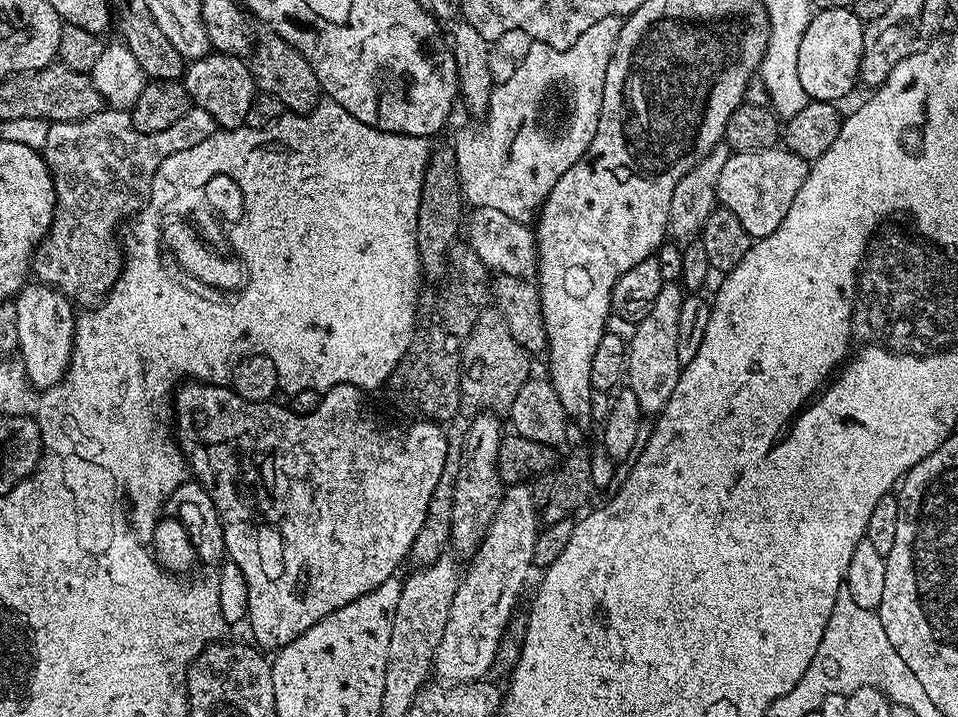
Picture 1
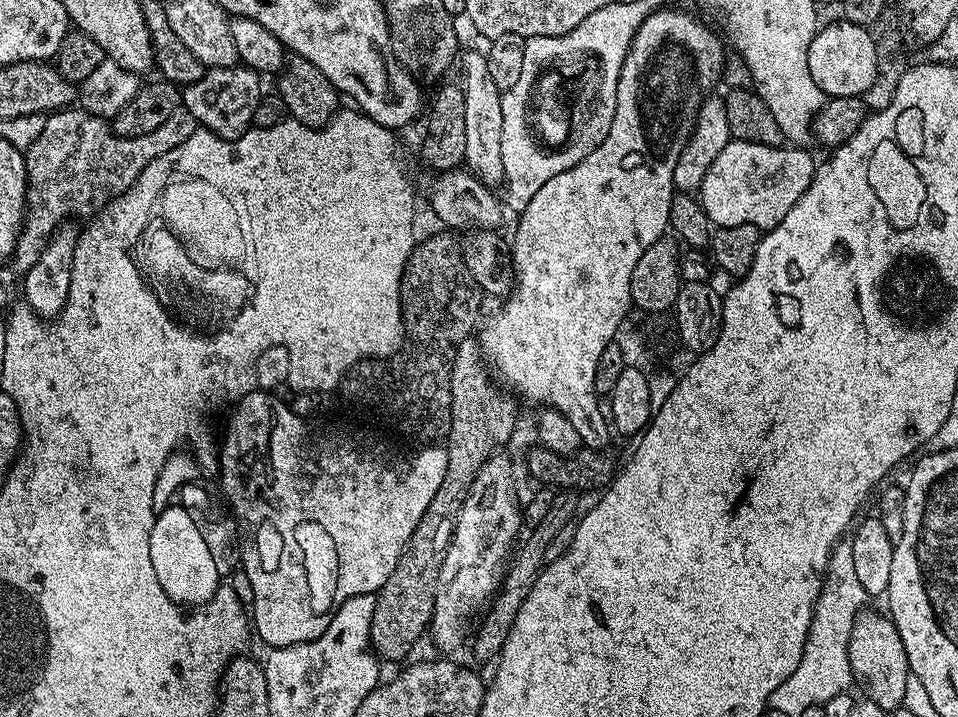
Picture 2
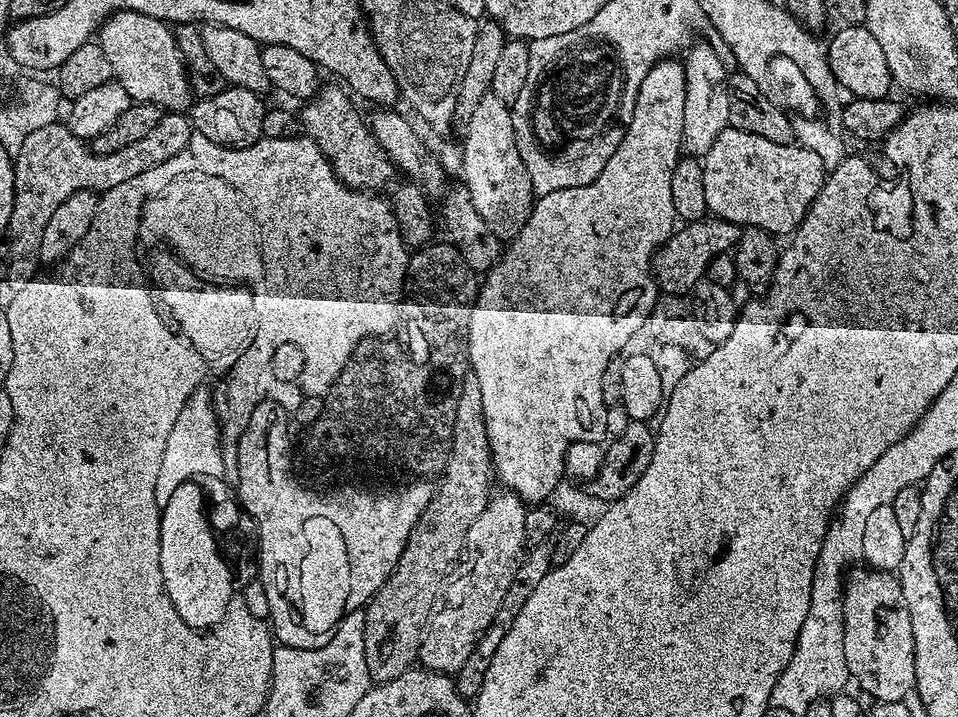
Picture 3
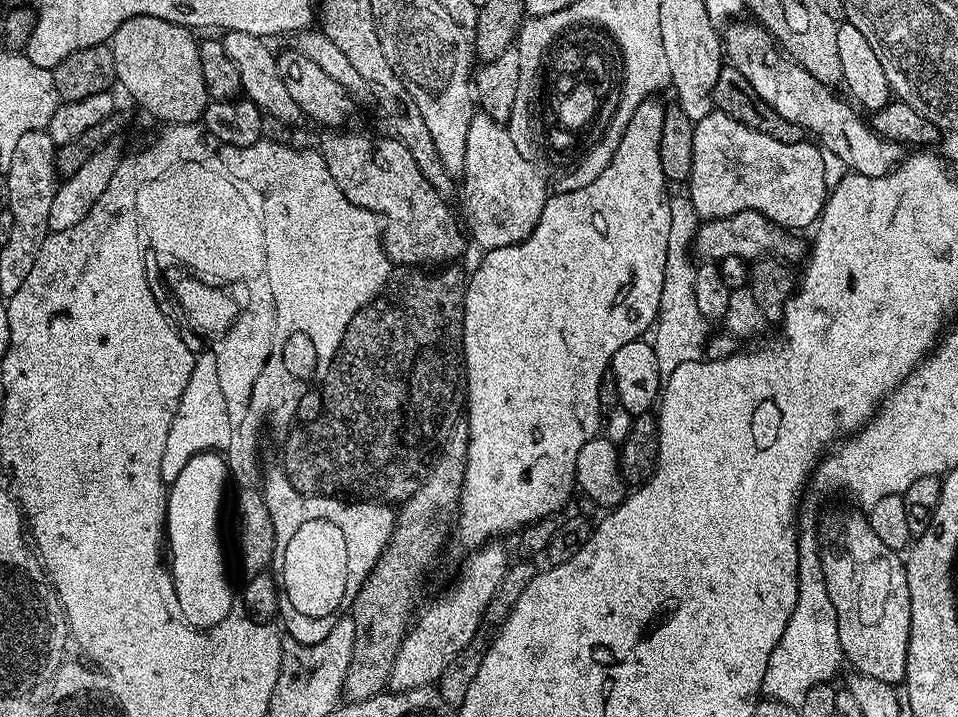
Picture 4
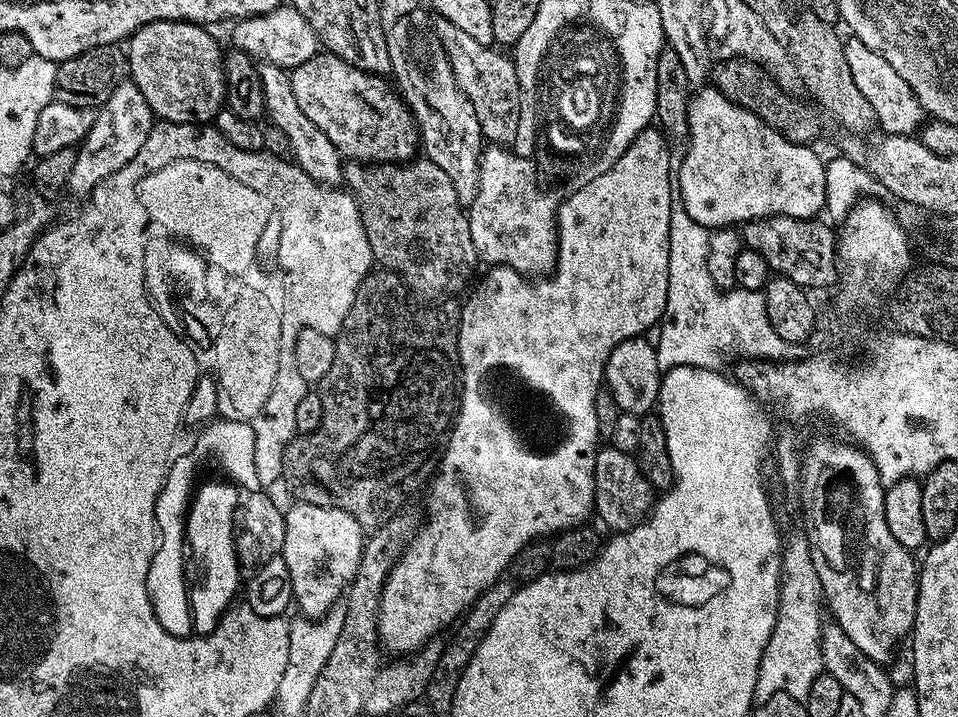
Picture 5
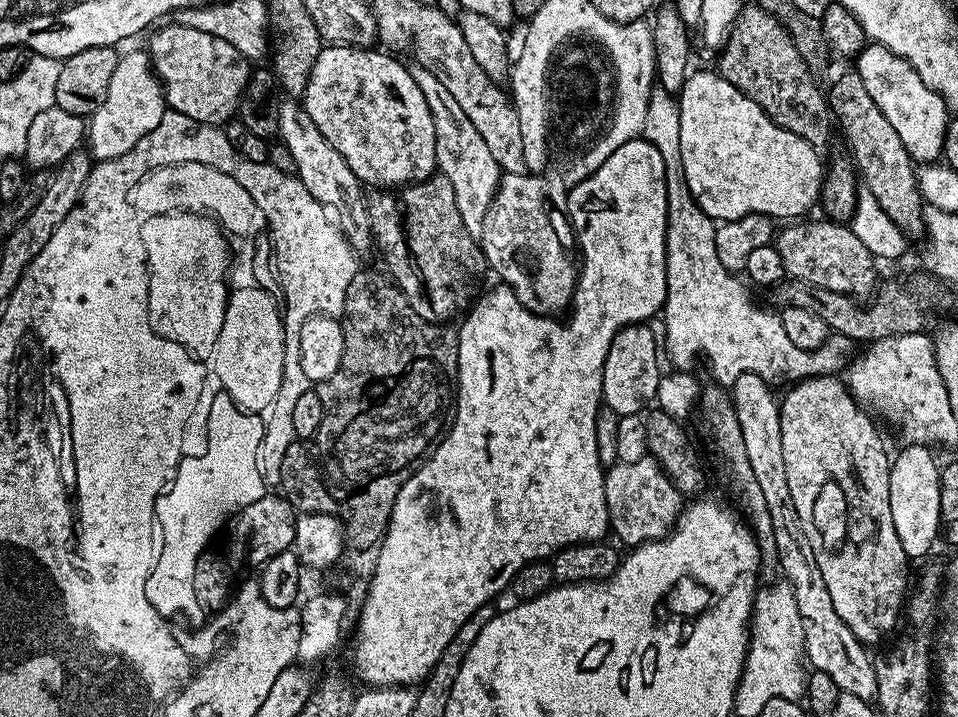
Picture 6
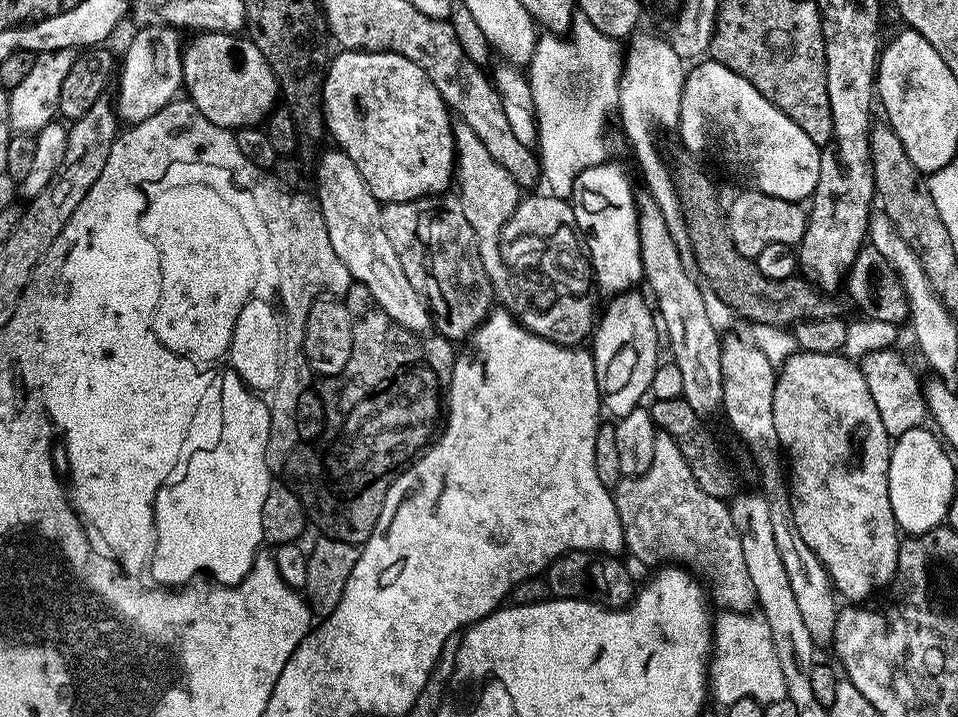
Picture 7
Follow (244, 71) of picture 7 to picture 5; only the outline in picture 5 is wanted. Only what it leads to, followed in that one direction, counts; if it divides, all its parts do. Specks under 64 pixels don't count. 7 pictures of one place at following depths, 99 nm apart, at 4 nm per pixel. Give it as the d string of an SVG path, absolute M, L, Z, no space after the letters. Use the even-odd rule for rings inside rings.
M159 20L150 22L146 26L139 28L136 33L129 36L126 41L126 55L128 58L127 75L130 80L136 84L138 90L142 92L146 102L150 106L157 121L165 120L166 122L178 122L179 124L206 124L215 121L217 114L225 107L226 101L226 78L224 77L224 61L226 59L225 49L220 49L220 44L211 36L209 29L203 24L190 24L187 20Z

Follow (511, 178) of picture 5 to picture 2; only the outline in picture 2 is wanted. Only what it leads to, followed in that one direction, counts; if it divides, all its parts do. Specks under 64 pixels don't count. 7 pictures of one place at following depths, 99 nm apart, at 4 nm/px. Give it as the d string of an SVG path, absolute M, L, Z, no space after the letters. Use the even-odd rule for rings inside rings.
M483 51L468 52L464 56L464 105L466 106L466 154L467 167L483 184L499 185L504 178L502 162L502 134L506 123L506 110L502 106L502 94L490 78L488 58Z

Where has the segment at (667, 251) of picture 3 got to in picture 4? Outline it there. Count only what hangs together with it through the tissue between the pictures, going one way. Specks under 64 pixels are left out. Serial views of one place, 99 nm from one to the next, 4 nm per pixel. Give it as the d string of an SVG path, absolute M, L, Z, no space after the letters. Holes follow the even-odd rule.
M742 210L717 220L704 220L696 230L694 252L697 257L704 256L700 258L708 262L718 262L722 258L742 258L749 262L761 258L775 258L785 262L803 261L806 244L796 236L799 235L795 231L783 228L781 224L776 224L754 210Z

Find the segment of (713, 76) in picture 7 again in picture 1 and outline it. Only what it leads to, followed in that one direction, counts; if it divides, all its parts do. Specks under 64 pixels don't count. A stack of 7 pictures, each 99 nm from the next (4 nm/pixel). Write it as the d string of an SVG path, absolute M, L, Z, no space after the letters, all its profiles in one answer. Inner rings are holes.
M780 146L757 152L732 152L726 166L722 166L722 174L718 174L719 207L728 208L753 238L774 234L774 230L782 226L790 202L794 202L798 190L802 190L809 167L809 161Z

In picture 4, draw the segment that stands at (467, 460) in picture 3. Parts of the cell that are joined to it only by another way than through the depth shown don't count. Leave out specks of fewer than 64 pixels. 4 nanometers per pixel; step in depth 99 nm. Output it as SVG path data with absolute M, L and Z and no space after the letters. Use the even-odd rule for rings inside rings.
M458 418L452 423L450 434L436 455L426 482L422 482L416 493L399 505L388 545L382 550L376 565L368 571L366 582L362 582L358 594L351 597L354 642L343 691L349 701L374 698L388 688L394 658L417 611L416 595L420 592L424 571L439 558L448 536L450 540L450 529L460 507L460 487L464 481L467 453L468 422L467 419Z

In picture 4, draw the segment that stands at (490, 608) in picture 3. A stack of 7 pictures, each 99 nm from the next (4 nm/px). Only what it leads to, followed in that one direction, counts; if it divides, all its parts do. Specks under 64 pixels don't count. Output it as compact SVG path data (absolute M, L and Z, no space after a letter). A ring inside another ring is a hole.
M485 542L471 553L472 556L464 564L460 577L452 584L452 589L441 600L436 600L409 627L404 635L402 646L394 658L394 666L390 670L388 688L394 692L405 692L411 688L427 688L439 681L442 670L450 666L450 662L472 641L480 631L480 623L484 620L486 606L490 606L490 598L494 598L494 590L498 582L506 574L510 559L504 553L500 542Z

